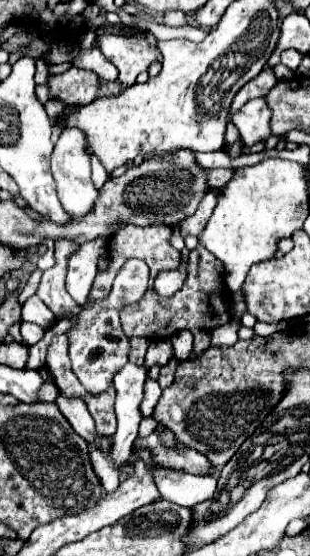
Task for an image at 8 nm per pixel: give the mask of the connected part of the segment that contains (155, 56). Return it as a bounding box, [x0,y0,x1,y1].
[96,35,160,87]

